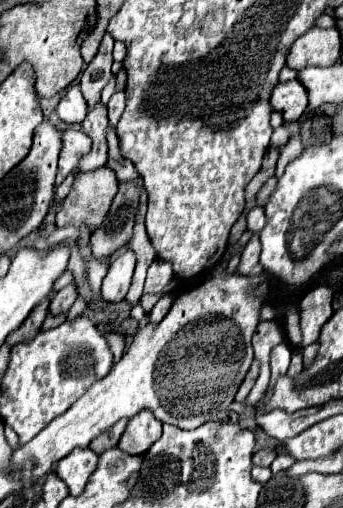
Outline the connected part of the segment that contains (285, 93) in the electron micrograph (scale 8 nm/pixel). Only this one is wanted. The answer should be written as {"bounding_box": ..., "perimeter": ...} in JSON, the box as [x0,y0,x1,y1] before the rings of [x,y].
{"bounding_box":[271,80,309,122],"perimeter":[[[299,80],[277,84],[271,96],[271,106],[285,118],[285,122],[297,122],[309,104],[307,90]]]}

